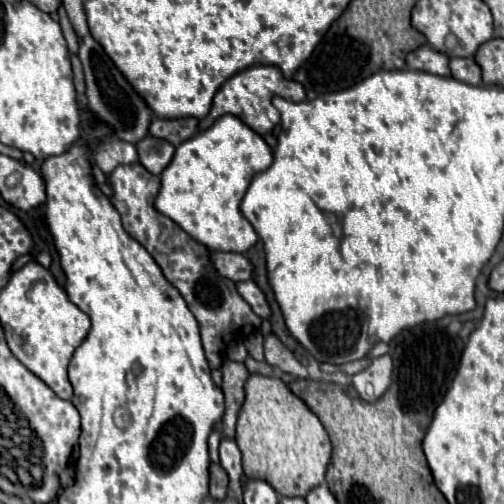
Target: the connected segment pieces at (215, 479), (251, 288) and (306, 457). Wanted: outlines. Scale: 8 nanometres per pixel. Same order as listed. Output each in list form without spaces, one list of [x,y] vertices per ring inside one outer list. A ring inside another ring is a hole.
[[[211,464],[211,482],[209,482],[209,494],[215,500],[223,500],[227,496],[229,488],[229,476],[219,464]]]
[[[253,280],[237,284],[237,290],[241,292],[241,296],[245,296],[245,300],[251,304],[253,312],[257,312],[257,316],[261,316],[261,318],[269,318],[271,316],[271,306],[269,306],[263,290]]]
[[[225,360],[221,372],[221,388],[225,394],[225,414],[221,428],[223,436],[235,436],[243,454],[245,476],[267,480],[281,496],[305,496],[309,490],[317,488],[325,480],[325,472],[333,454],[329,434],[325,432],[321,420],[283,384],[281,378],[261,374],[249,376],[247,366],[233,360]]]

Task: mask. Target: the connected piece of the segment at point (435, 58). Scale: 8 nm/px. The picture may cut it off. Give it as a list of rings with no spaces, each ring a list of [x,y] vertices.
[[[421,46],[407,56],[407,66],[417,68],[423,72],[437,72],[437,76],[451,76],[449,70],[449,56],[443,52],[433,50],[431,46]]]

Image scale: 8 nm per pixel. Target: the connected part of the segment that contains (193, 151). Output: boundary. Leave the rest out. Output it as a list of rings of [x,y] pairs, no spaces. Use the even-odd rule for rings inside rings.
[[[225,114],[207,130],[177,146],[171,164],[161,174],[157,210],[177,222],[193,240],[215,252],[247,252],[259,240],[255,228],[241,214],[241,200],[249,180],[273,162],[271,146],[241,118]]]

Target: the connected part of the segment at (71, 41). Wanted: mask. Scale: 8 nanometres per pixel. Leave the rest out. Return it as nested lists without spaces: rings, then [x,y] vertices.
[[[63,6],[59,8],[59,23],[64,35],[64,38],[67,42],[68,50],[71,54],[77,54],[79,49],[79,39],[75,34],[75,31],[68,19],[67,14],[65,14],[65,10],[63,10]]]

